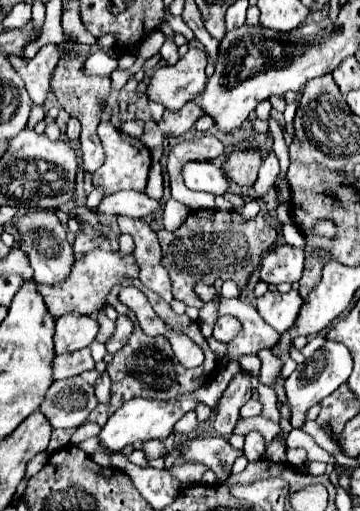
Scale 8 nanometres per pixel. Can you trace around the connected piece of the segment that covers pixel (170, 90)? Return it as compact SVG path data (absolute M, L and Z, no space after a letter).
M190 48L174 66L162 66L152 72L146 88L148 100L172 112L180 110L186 102L194 102L206 84L206 65L204 50Z

